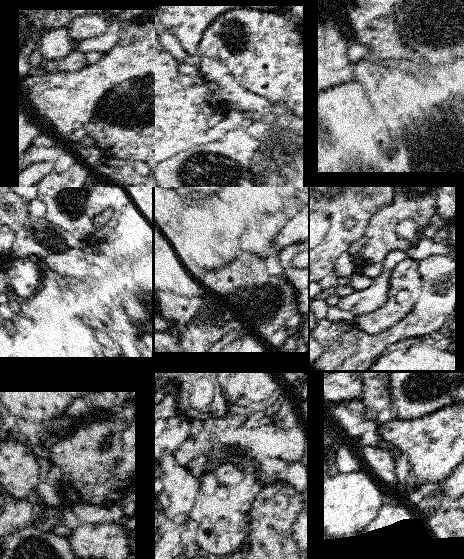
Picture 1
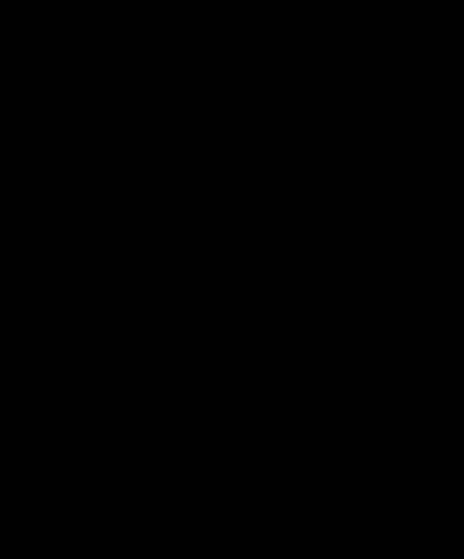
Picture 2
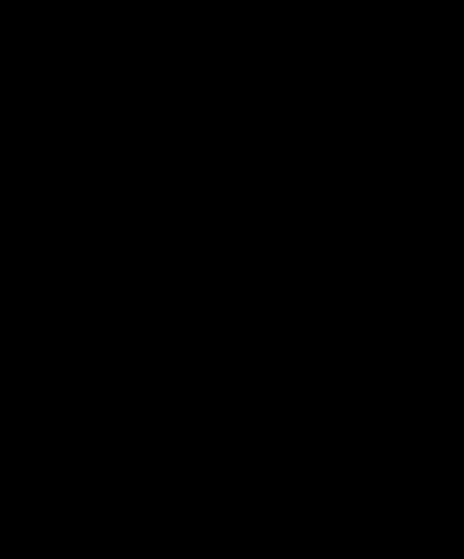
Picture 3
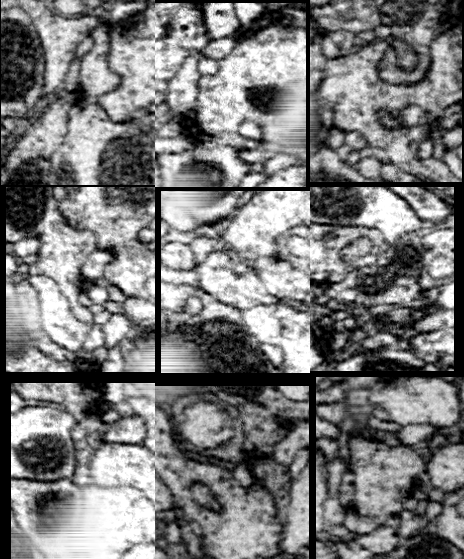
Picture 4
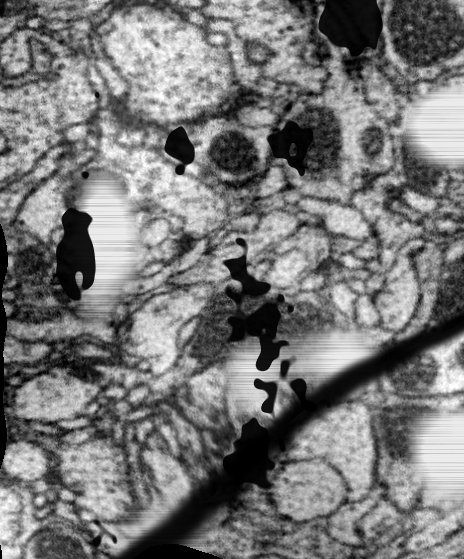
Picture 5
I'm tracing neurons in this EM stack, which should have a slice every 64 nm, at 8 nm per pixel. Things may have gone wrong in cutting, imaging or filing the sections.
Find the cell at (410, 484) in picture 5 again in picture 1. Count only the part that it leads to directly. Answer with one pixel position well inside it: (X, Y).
(436, 445)

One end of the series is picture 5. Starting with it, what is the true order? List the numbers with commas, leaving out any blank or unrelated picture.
5, 4, 1

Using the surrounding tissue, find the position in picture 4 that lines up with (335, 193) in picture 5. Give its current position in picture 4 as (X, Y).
(113, 226)

